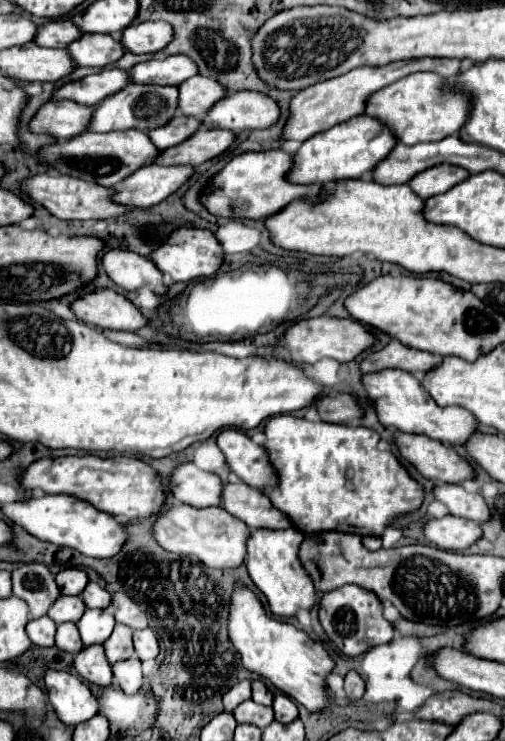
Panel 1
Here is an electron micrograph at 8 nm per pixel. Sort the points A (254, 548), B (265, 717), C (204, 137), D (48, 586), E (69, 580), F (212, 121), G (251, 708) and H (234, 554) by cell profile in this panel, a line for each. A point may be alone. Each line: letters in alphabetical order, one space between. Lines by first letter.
A
B G
C
D
E
F
H

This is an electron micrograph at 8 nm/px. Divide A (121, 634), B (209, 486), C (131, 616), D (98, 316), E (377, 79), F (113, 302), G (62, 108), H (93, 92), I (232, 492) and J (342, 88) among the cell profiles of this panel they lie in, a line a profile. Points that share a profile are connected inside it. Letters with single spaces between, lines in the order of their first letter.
A
B
C
D F
E J
G
H
I

